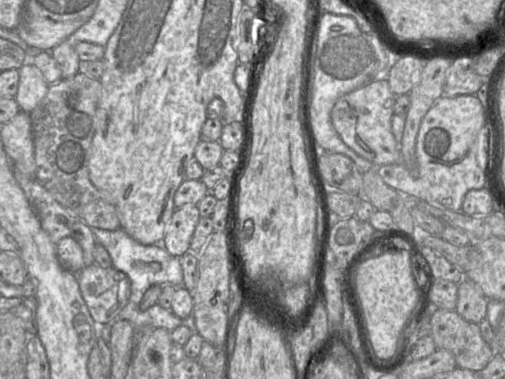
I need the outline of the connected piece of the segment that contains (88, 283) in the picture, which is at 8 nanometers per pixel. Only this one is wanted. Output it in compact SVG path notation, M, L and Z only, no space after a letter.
M96 263L75 274L93 320L111 325L129 301L131 282L128 276L112 266L104 268Z

